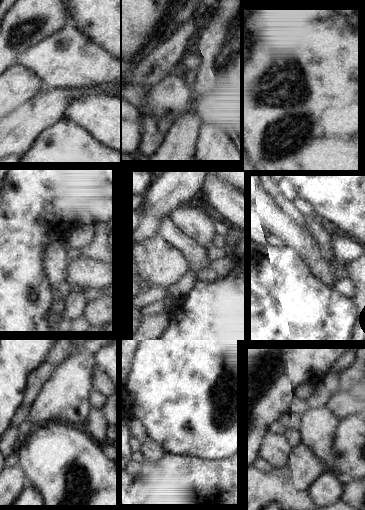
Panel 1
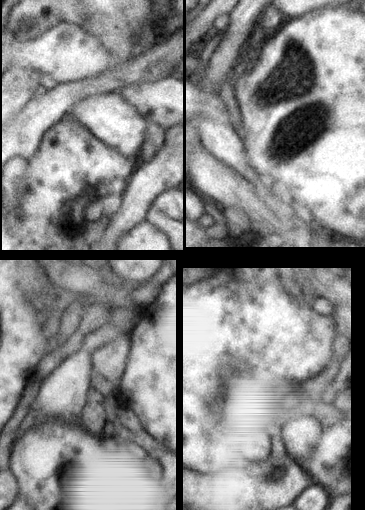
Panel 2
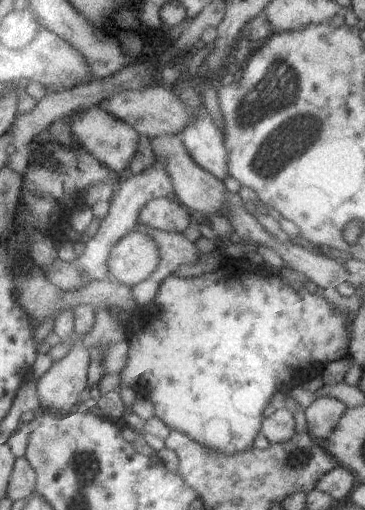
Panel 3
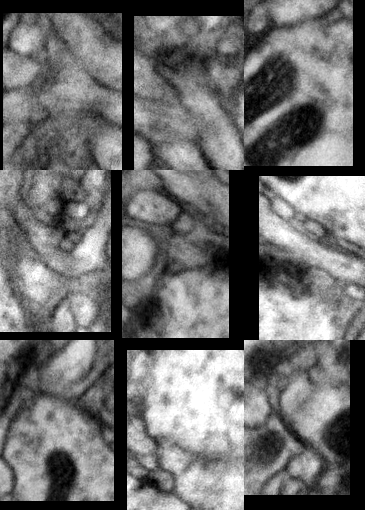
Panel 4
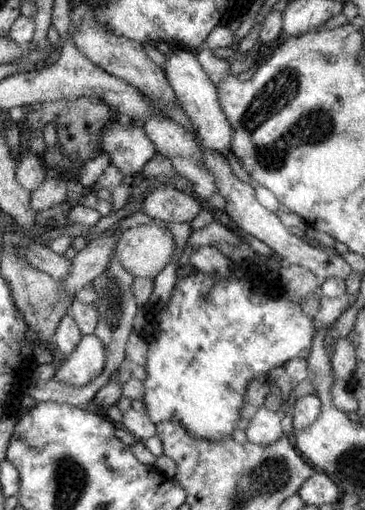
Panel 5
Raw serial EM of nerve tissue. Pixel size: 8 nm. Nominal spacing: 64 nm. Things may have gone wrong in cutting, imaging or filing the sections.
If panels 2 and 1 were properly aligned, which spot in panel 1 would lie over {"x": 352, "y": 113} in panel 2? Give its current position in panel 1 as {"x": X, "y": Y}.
{"x": 342, "y": 123}

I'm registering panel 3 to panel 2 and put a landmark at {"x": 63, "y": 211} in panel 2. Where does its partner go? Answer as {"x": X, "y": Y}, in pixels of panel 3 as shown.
{"x": 51, "y": 221}

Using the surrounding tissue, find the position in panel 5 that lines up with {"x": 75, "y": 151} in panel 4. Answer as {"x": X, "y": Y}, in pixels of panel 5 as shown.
{"x": 74, "y": 135}

